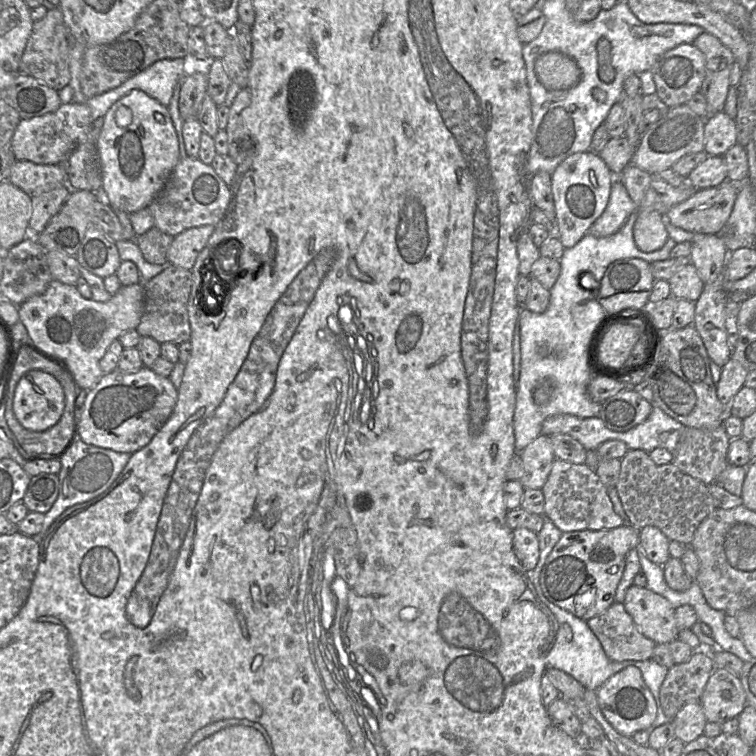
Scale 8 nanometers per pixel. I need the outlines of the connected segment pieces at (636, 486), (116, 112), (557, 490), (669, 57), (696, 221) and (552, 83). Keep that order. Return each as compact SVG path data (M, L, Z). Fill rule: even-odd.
M631 449L621 459L621 469L615 485L628 523L641 530L645 526L655 526L670 540L687 545L693 540L700 523L715 509L717 502L708 485L683 473L673 463L657 465L649 453Z
M139 89L130 91L107 111L97 148L102 164L101 193L113 209L128 214L150 205L181 158L168 107Z
M555 459L541 490L544 495L544 517L550 519L561 532L609 530L624 524L624 520L613 510L607 487L585 463L574 464Z
M683 43L662 54L651 72L662 106L682 105L700 92L705 77L704 55L694 43Z
M726 180L718 186L698 189L666 212L675 226L698 235L715 235L727 224L739 193L739 184Z
M557 51L538 56L534 63L538 81L547 90L567 90L576 86L581 71L573 58Z

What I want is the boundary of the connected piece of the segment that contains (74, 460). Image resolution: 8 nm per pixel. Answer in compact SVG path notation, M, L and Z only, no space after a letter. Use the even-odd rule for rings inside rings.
M77 438L69 450L59 460L59 493L51 509L44 514L44 521L40 532L45 532L52 522L67 508L89 501L104 493L118 478L128 463L132 454L117 452L108 448L101 448L86 444Z

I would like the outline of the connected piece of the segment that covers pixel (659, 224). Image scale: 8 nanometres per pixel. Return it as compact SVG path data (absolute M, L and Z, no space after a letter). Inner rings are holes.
M657 211L639 212L633 229L634 241L643 252L656 251L669 238L663 215Z

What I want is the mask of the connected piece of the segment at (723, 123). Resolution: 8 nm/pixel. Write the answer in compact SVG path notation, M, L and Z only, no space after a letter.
M719 111L706 118L704 127L704 150L709 155L723 156L726 151L737 144L737 126L735 119L725 111Z

